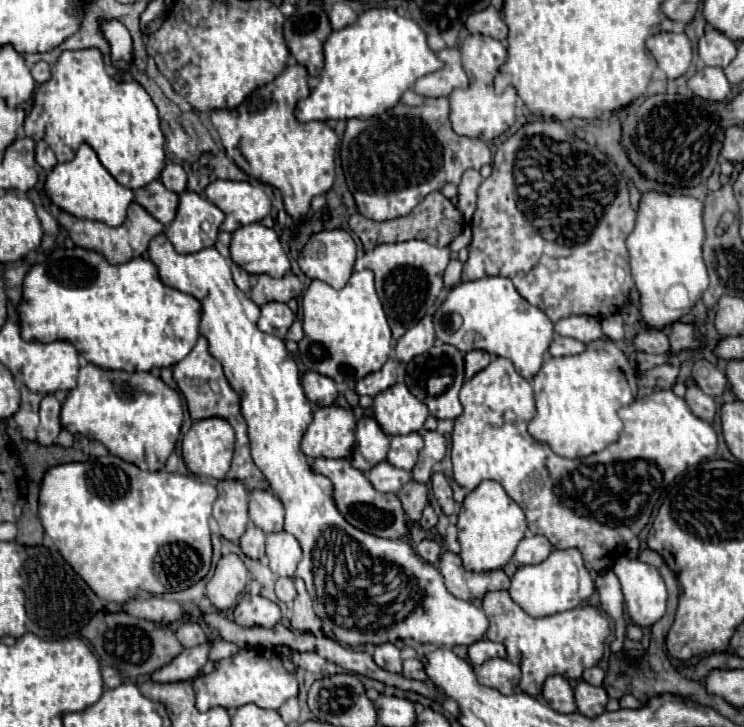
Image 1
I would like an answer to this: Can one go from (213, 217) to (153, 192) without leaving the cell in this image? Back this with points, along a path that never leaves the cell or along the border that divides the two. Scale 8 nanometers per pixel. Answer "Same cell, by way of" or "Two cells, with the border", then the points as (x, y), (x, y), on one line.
Two cells, with the border (166, 227), (174, 220), (174, 217), (176, 216), (176, 211), (178, 208), (178, 194)

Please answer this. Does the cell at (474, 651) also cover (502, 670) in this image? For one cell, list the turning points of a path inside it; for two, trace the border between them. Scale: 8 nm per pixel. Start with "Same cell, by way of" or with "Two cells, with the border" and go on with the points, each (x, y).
Two cells, with the border (476, 668), (479, 667), (482, 663), (488, 661), (488, 659), (507, 658)

